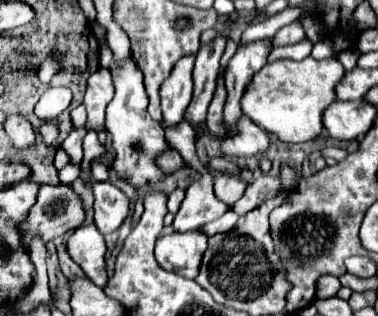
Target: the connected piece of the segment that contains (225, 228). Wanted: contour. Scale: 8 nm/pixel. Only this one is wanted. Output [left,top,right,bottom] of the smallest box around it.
[204,210,239,236]

